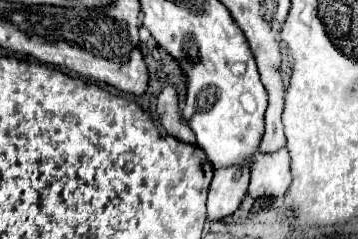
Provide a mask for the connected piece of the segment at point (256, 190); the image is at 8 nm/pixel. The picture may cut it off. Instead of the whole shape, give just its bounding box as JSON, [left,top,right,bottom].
[249,148,291,198]

